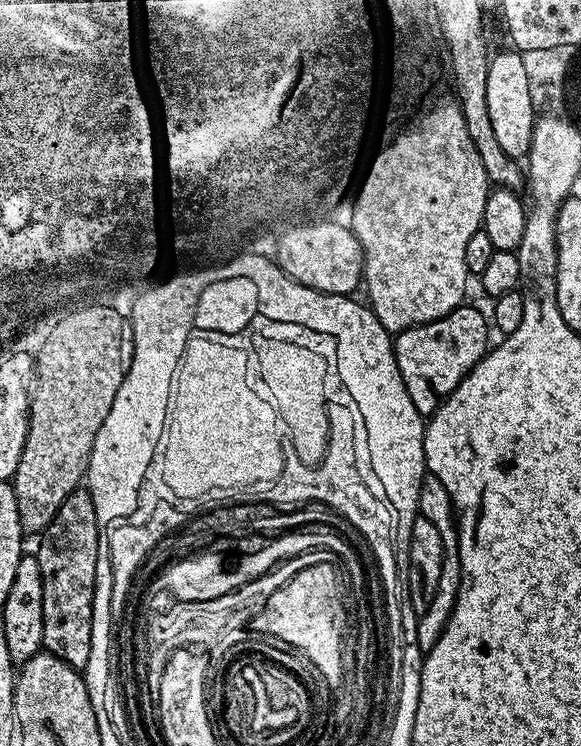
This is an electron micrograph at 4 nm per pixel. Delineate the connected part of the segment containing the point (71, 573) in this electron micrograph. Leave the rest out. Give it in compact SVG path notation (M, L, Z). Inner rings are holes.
M86 488L69 493L39 540L40 545L34 549L34 555L42 570L43 651L53 652L72 668L83 670L90 658L96 568L101 558L94 502Z

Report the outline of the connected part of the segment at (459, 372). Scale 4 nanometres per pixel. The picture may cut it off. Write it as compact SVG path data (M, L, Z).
M458 307L434 322L395 333L392 349L402 374L402 382L406 382L406 394L410 394L410 402L414 402L425 418L433 416L444 399L470 375L472 367L490 351L489 317L485 313L483 316L476 308L468 307Z

